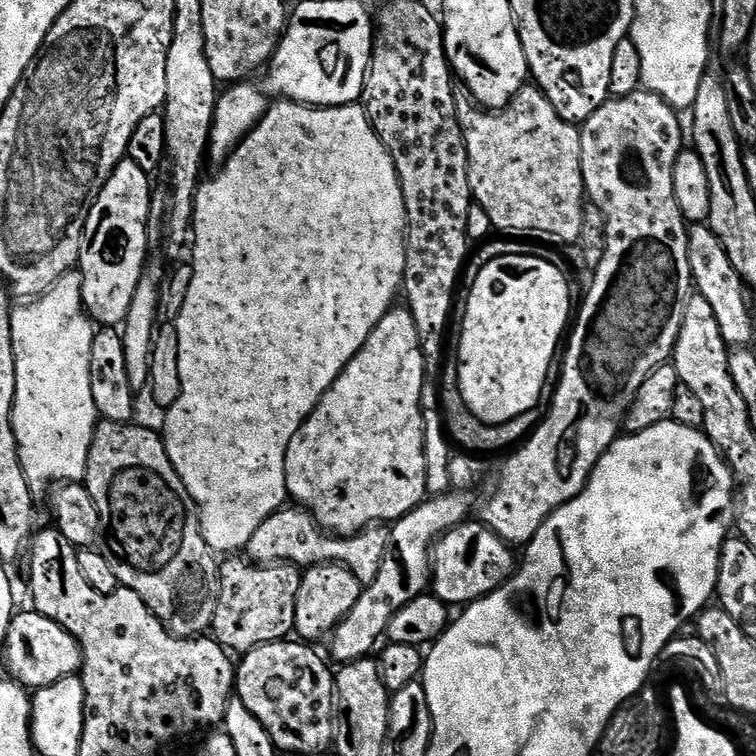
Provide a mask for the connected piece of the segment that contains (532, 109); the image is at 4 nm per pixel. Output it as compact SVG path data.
M525 86L503 112L508 116L508 140L504 140L504 148L500 148L500 140L496 140L496 148L480 148L480 152L468 153L470 186L476 184L472 191L475 203L485 208L497 233L541 232L544 236L557 236L568 244L576 244L582 234L586 205L580 128L566 122L558 110L554 110L544 91L535 86Z

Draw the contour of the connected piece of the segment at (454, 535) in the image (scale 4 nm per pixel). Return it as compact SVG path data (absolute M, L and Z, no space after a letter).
M465 522L445 532L434 545L431 587L434 595L449 606L467 606L483 596L503 588L518 567L513 545L510 545L483 523Z

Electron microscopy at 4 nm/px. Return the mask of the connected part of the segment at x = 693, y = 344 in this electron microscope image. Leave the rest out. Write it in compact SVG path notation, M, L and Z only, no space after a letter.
M693 295L684 306L682 330L676 335L676 348L670 354L671 363L675 364L680 383L685 388L694 390L698 398L706 406L717 408L720 412L744 412L744 399L738 394L738 386L728 373L728 353L730 346L722 338L722 330L718 326L718 318L714 318L714 310L710 310L710 302L702 295Z

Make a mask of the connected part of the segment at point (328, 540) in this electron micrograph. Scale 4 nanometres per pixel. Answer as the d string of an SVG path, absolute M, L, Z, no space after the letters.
M285 506L254 530L254 538L250 538L246 552L261 566L295 564L299 569L307 570L315 564L340 564L358 578L360 585L367 586L378 578L378 570L382 570L388 553L389 535L389 529L384 526L363 528L353 536L329 534L313 520L311 512L300 506Z

